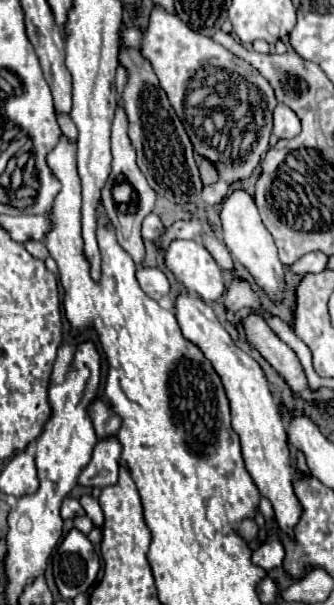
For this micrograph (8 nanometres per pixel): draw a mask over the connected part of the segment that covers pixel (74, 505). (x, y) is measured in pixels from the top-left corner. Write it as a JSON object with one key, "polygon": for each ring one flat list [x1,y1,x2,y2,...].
{"polygon":[[67,496,67,498,63,500,63,504,61,504,61,516,67,520,67,518,75,518,75,516,81,516,81,514,85,514,85,510,81,508,79,500,75,500,75,498]]}

